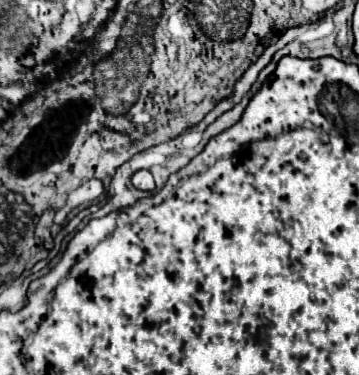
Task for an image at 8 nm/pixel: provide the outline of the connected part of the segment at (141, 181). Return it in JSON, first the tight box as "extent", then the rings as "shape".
{"extent":[132,170,154,192],"shape":[[[138,170],[138,172],[132,176],[132,184],[134,184],[138,190],[154,192],[154,178],[152,178],[150,172],[146,172],[146,170]]]}

